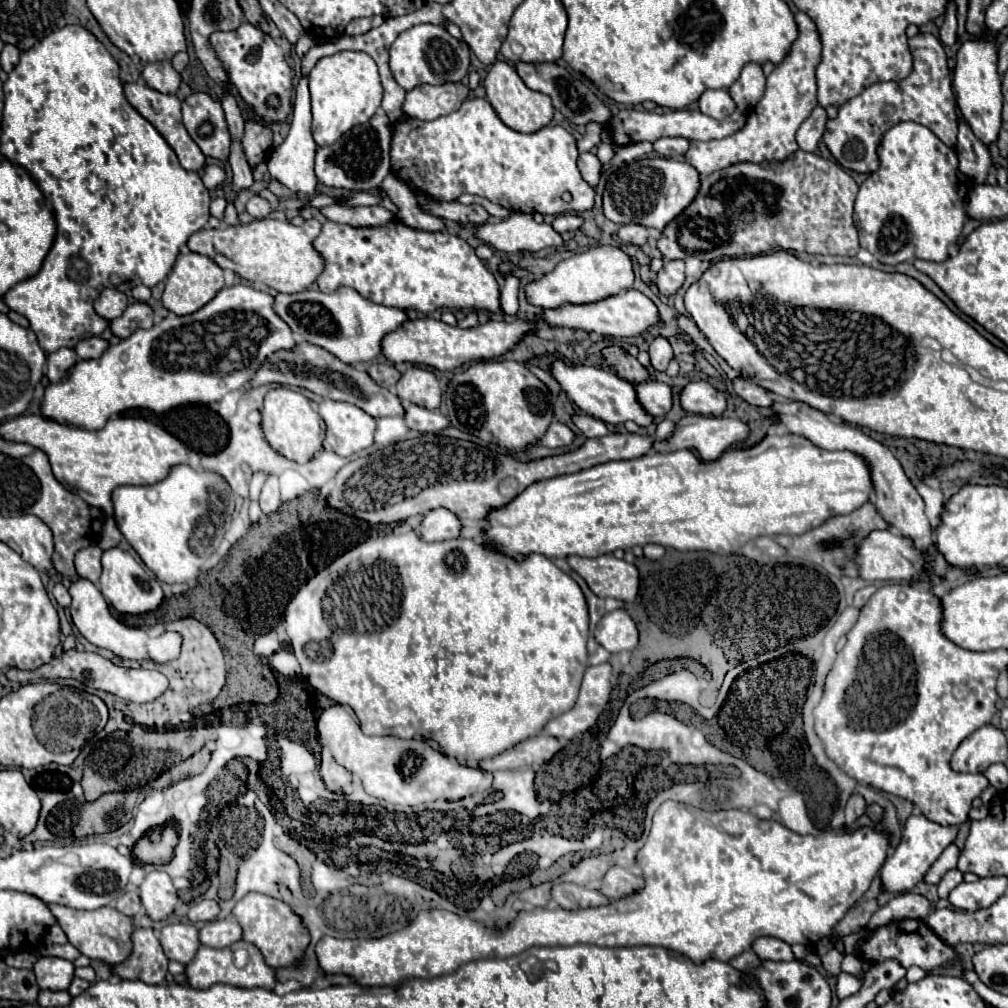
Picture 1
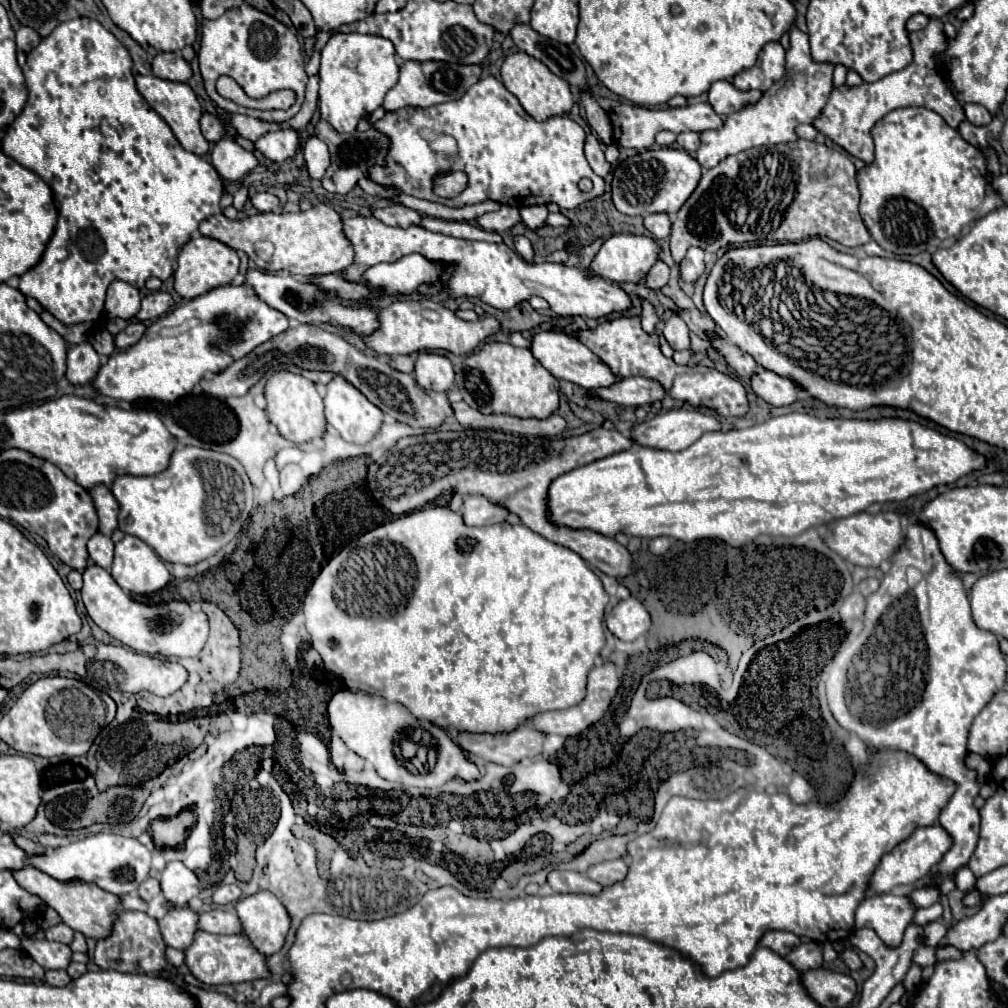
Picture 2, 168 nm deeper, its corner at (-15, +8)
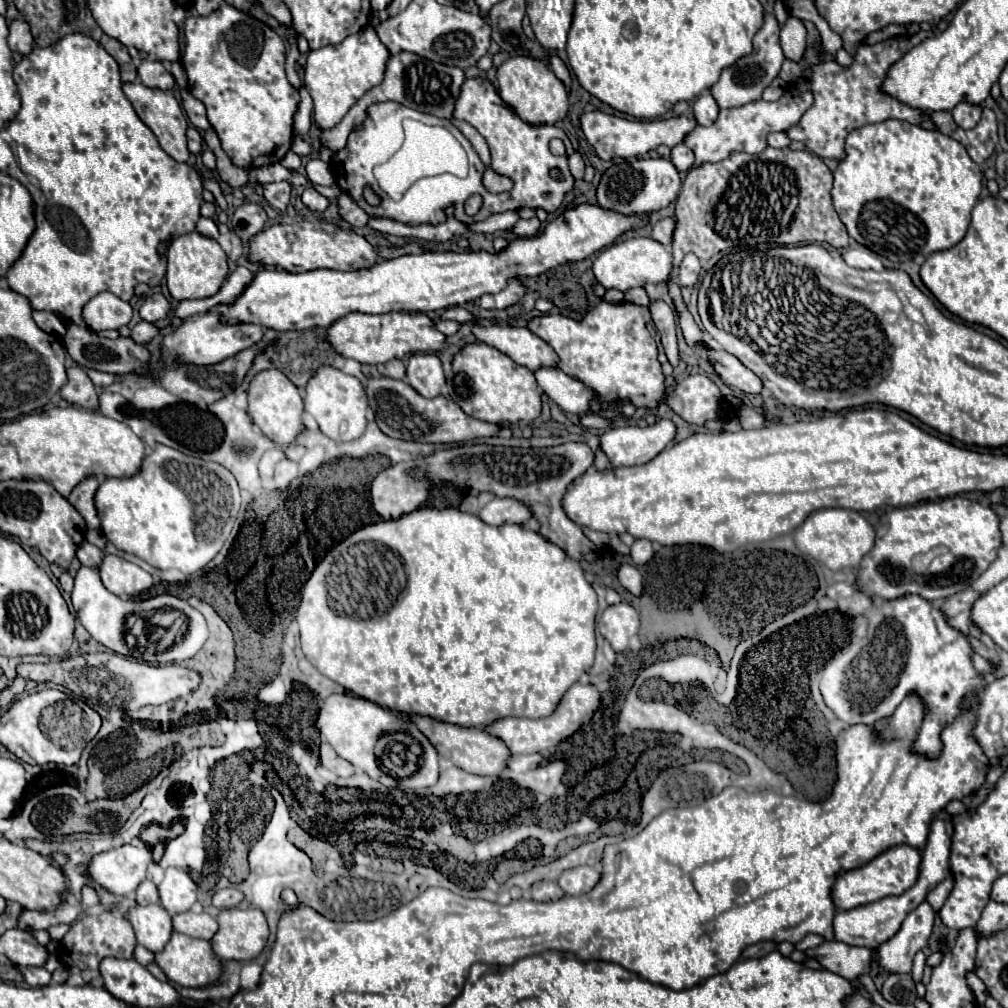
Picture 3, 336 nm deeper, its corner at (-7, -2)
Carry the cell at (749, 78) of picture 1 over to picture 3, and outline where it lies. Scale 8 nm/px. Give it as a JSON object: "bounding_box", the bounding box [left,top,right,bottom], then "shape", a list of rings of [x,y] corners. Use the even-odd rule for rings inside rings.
{"bounding_box":[710,15,784,109],"shape":[[[766,15],[764,27],[754,37],[754,51],[748,57],[738,59],[732,67],[724,69],[720,79],[718,79],[718,83],[712,85],[712,89],[710,89],[710,93],[716,99],[720,109],[740,107],[744,103],[758,101],[762,91],[778,77],[780,67],[784,63],[784,55],[782,55],[782,47],[780,47],[780,41],[778,41],[778,33],[780,33],[780,27],[776,23],[776,17],[774,15]]]}

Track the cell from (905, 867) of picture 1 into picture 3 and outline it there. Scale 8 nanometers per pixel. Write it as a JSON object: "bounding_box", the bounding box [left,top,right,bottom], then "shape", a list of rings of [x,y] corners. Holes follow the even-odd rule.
{"bounding_box":[832,845,922,909],"shape":[[[910,845],[892,847],[884,851],[880,857],[866,863],[864,867],[842,873],[834,885],[832,899],[838,909],[854,909],[858,905],[866,905],[866,903],[872,903],[890,895],[900,895],[916,883],[920,861],[922,861],[922,855],[918,849],[912,849]]]}

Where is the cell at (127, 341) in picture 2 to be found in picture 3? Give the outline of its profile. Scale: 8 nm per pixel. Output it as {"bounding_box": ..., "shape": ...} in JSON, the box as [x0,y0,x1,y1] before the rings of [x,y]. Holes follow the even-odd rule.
{"bounding_box":[130,321,160,343],"shape":[[[140,321],[136,327],[132,327],[130,331],[130,339],[136,341],[136,343],[146,343],[150,341],[152,337],[156,337],[160,333],[160,329],[152,323],[146,323],[146,321]]]}

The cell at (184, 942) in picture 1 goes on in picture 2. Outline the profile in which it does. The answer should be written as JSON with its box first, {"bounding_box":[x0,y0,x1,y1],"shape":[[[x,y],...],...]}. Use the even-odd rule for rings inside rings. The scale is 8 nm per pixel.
{"bounding_box":[158,907,198,951],"shape":[[[174,907],[162,919],[158,919],[158,927],[162,939],[168,947],[184,951],[188,943],[192,943],[192,935],[196,933],[198,915],[188,907]]]}

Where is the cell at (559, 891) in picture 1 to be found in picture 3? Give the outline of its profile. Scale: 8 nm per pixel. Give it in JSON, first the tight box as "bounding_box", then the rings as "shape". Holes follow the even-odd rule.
{"bounding_box":[532,881,564,901],"shape":[[[538,881],[532,885],[532,899],[534,901],[558,901],[564,897],[564,891],[556,881]]]}

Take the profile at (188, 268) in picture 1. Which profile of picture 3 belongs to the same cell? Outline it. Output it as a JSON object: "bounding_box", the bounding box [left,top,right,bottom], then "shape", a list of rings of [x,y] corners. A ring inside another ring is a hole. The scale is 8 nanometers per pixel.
{"bounding_box":[166,231,228,301],"shape":[[[196,231],[176,237],[170,243],[166,257],[168,257],[168,269],[166,269],[168,291],[170,291],[172,299],[176,299],[176,301],[212,297],[218,293],[224,279],[228,277],[228,257],[222,251],[222,247],[218,245],[218,241],[202,237]]]}

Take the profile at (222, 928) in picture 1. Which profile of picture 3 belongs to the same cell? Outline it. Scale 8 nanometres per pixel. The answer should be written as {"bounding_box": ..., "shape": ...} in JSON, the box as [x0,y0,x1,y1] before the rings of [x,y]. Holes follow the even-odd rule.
{"bounding_box":[172,913,218,941],"shape":[[[178,913],[172,917],[174,921],[174,931],[176,933],[184,933],[184,935],[190,935],[194,939],[206,939],[210,941],[214,935],[216,935],[216,929],[218,929],[218,921],[214,917],[210,917],[208,913]]]}

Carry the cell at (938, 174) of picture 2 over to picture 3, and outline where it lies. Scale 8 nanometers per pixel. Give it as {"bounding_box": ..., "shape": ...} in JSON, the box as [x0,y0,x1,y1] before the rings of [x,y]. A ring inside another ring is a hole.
{"bounding_box":[832,119,982,261],"shape":[[[886,119],[848,135],[846,159],[834,171],[832,201],[852,239],[890,261],[912,261],[916,255],[928,257],[934,251],[950,249],[964,237],[980,191],[982,169],[968,157],[964,145],[940,131],[928,131],[900,119]]]}

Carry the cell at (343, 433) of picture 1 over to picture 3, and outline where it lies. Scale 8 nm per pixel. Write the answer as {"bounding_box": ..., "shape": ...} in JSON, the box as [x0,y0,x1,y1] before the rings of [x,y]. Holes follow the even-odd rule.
{"bounding_box":[304,365,368,441],"shape":[[[324,365],[316,371],[316,375],[306,385],[304,405],[306,405],[304,409],[316,419],[320,431],[334,441],[354,441],[362,437],[366,431],[368,403],[366,403],[364,387],[356,377],[346,375],[338,369]]]}

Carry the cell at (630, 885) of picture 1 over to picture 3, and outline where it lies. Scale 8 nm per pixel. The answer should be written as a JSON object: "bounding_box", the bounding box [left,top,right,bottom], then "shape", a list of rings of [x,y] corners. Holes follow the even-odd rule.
{"bounding_box":[558,867,600,895],"shape":[[[574,867],[560,875],[558,885],[568,895],[584,895],[596,887],[600,881],[600,869],[596,867]]]}

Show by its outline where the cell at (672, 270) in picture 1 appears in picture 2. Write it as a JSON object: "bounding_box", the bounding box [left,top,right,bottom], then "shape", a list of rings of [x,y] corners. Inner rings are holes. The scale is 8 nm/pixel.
{"bounding_box":[680,247,704,283],"shape":[[[690,247],[684,263],[680,263],[680,279],[694,283],[704,273],[704,251],[700,247]]]}

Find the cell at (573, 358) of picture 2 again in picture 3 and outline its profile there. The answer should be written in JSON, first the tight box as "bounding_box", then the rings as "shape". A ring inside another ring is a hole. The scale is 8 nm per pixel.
{"bounding_box":[472,327,556,373],"shape":[[[472,327],[474,335],[490,345],[496,347],[498,351],[506,353],[512,361],[518,365],[530,369],[532,373],[540,369],[540,365],[548,365],[556,369],[556,353],[554,349],[544,343],[540,337],[530,333],[528,329],[518,329],[518,327]]]}

